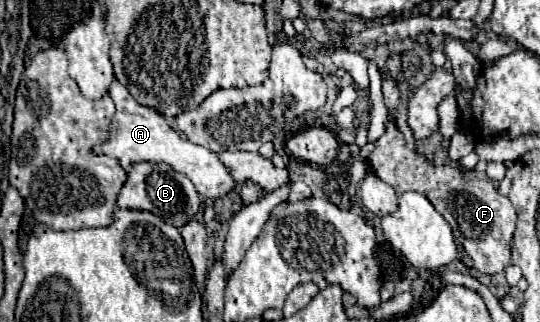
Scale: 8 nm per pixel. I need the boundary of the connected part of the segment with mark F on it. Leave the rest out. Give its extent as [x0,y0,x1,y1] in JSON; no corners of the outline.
[369,120,517,274]

